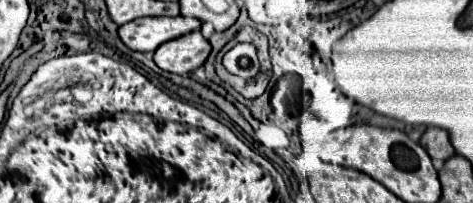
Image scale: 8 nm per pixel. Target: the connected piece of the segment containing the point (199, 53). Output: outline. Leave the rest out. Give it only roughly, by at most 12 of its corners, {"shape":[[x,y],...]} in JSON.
{"shape":[[199,29],[155,51],[163,71],[185,75],[205,63],[209,41]]}

